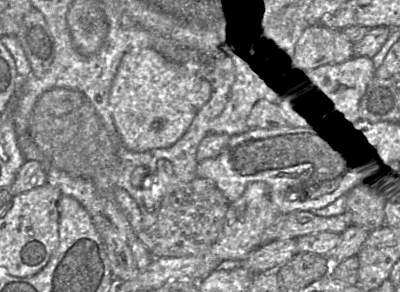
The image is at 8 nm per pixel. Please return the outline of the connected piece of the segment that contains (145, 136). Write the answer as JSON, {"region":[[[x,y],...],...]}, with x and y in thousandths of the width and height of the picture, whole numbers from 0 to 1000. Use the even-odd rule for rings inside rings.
{"region":[[[378,164],[333,168],[295,226],[273,373],[305,493],[330,521],[355,524],[438,493],[528,322],[528,288],[493,240],[430,212]]]}

